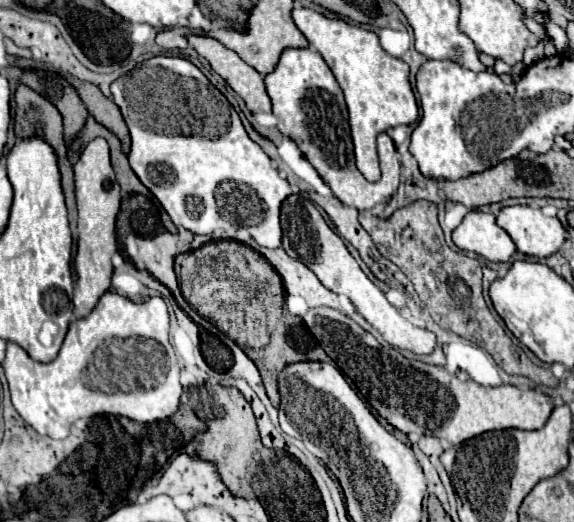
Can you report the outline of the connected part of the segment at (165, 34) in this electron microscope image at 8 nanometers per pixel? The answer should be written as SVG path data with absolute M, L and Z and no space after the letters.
M171 29L162 30L156 34L156 44L166 48L166 50L174 50L174 48L184 48L188 42L186 42L186 36L190 34L198 34L199 31L192 31L193 33L188 32L175 32Z

